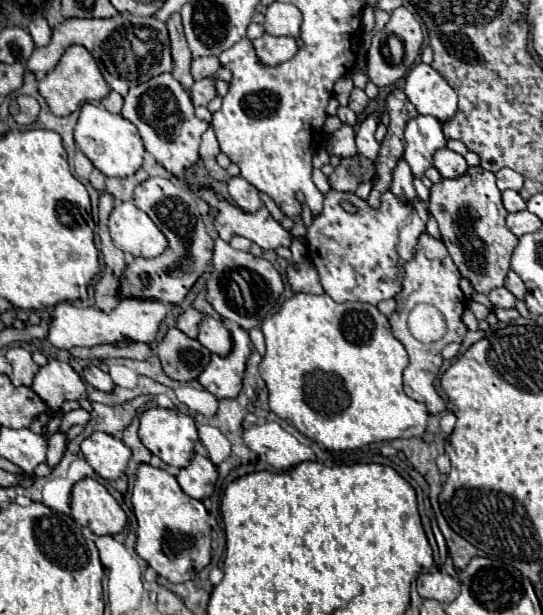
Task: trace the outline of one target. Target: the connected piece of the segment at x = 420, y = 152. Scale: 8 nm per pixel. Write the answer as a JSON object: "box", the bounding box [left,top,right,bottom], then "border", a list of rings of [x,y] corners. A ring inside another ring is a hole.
{"box":[405,116,447,178],"border":[[[419,116],[415,120],[409,120],[405,128],[405,138],[405,160],[413,172],[413,178],[423,178],[425,170],[433,166],[433,154],[439,148],[447,146],[441,124],[433,116]]]}

